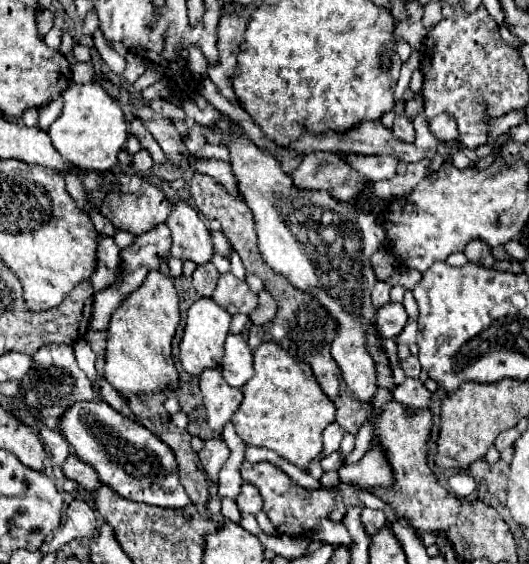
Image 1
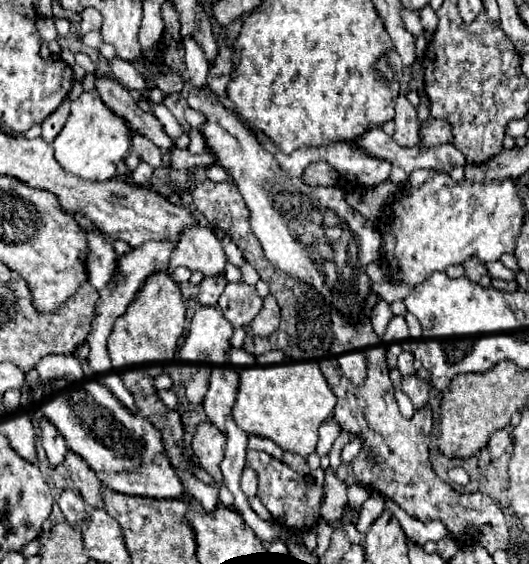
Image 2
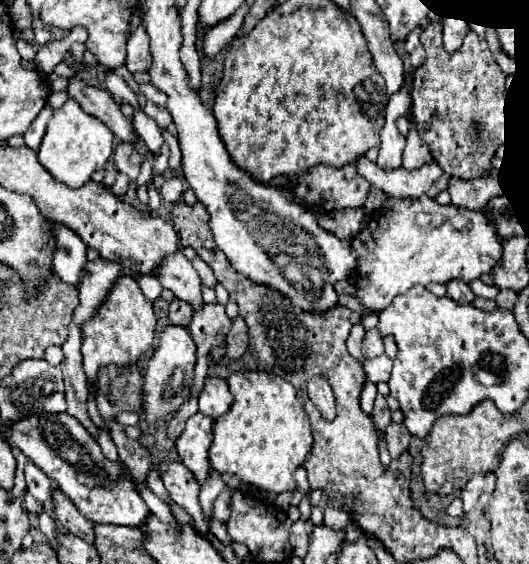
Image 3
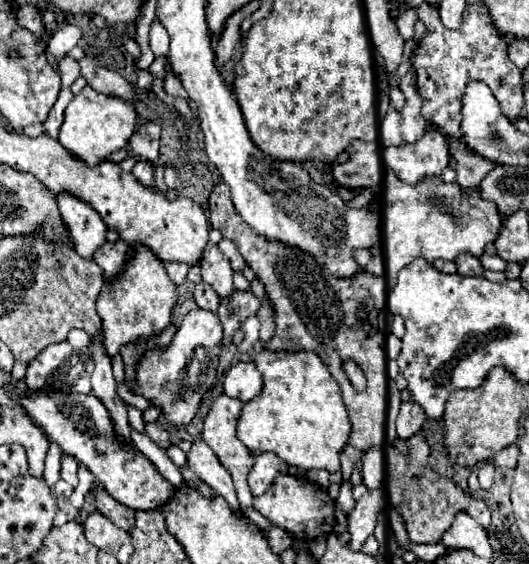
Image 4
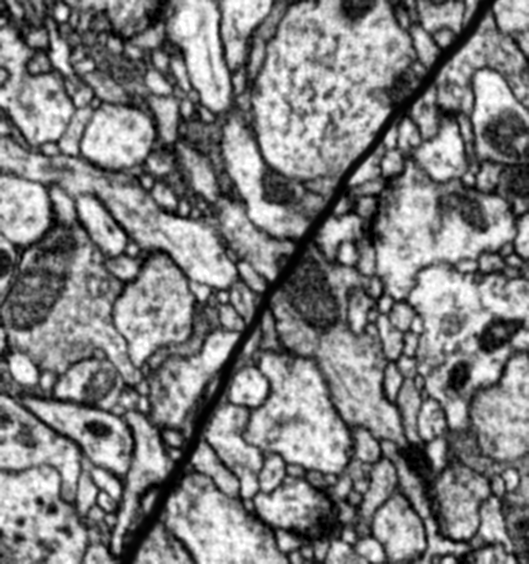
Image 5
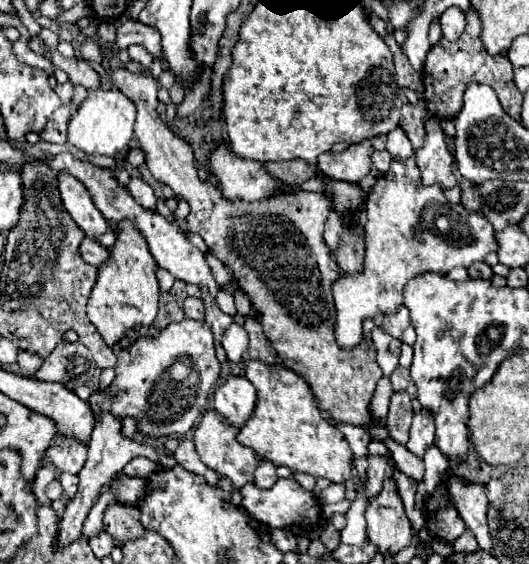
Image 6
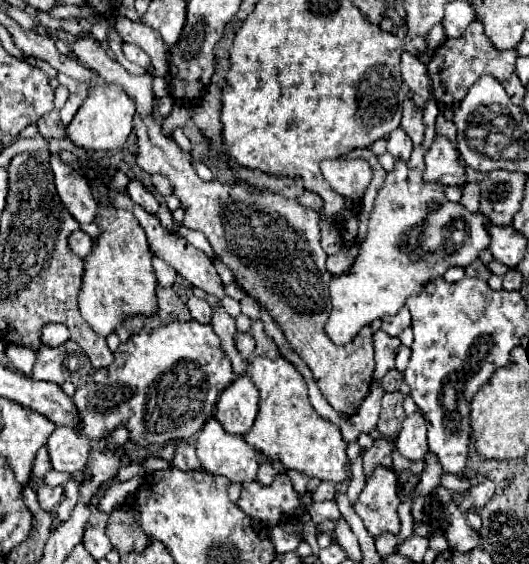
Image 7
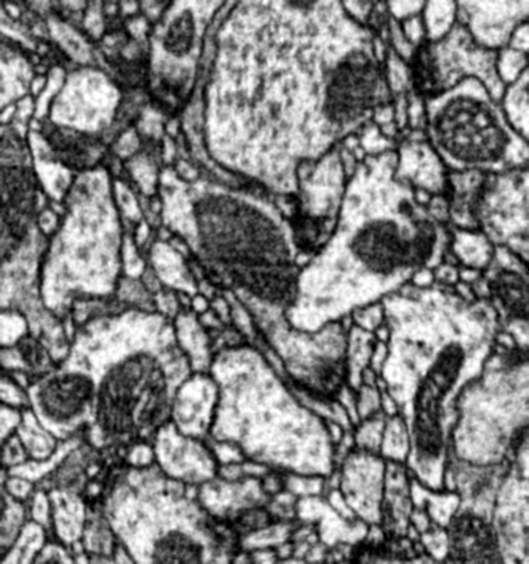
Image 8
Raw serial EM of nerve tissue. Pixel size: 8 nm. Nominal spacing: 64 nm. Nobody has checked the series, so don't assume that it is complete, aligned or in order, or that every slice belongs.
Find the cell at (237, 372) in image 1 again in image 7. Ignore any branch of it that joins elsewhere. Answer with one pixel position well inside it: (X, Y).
(237, 409)

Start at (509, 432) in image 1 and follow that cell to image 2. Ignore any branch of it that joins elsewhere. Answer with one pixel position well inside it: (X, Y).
(500, 439)

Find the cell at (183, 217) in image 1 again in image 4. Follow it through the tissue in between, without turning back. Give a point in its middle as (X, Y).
(216, 269)

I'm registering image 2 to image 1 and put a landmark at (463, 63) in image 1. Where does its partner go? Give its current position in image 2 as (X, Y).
(463, 69)

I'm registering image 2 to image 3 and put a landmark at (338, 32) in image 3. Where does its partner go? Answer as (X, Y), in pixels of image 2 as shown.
(351, 6)

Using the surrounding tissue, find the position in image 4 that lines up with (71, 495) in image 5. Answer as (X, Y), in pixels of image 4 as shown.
(37, 472)

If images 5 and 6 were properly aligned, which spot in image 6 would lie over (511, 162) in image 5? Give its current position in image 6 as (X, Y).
(498, 175)

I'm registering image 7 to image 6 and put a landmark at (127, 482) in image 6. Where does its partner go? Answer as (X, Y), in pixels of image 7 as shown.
(127, 485)

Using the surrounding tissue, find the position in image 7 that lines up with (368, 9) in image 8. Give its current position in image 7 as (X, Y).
(386, 24)

